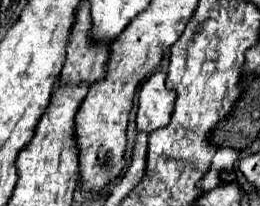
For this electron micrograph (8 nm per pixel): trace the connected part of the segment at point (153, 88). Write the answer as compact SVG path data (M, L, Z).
M154 73L140 89L138 97L138 129L140 131L154 131L164 127L170 121L172 107L174 107L176 93L166 89L166 73Z

